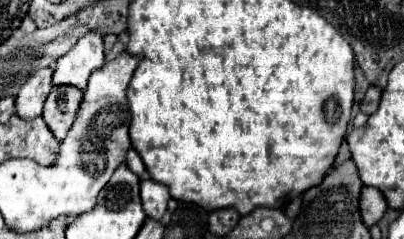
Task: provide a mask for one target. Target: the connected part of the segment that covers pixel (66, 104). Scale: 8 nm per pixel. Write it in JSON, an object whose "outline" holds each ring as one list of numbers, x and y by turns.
{"outline":[[54,85,44,103,44,121,58,141,62,141,74,123,78,105,82,101,82,91,70,85]]}

